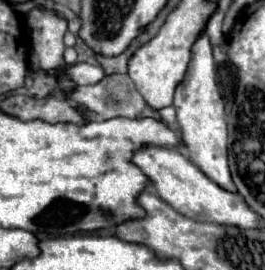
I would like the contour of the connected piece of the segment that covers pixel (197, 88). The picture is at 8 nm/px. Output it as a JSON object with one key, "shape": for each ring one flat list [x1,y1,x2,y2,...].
{"shape":[[203,33,197,43,193,45,193,57,187,69,185,79,175,91,173,107,177,111,177,127,181,133,181,141,185,149,189,151,189,159,193,165,197,165,213,183,217,183,221,189,237,193,229,165,227,165,227,121,225,121,225,107,221,93,217,89,215,79,215,65,211,55,211,43,207,35]]}

